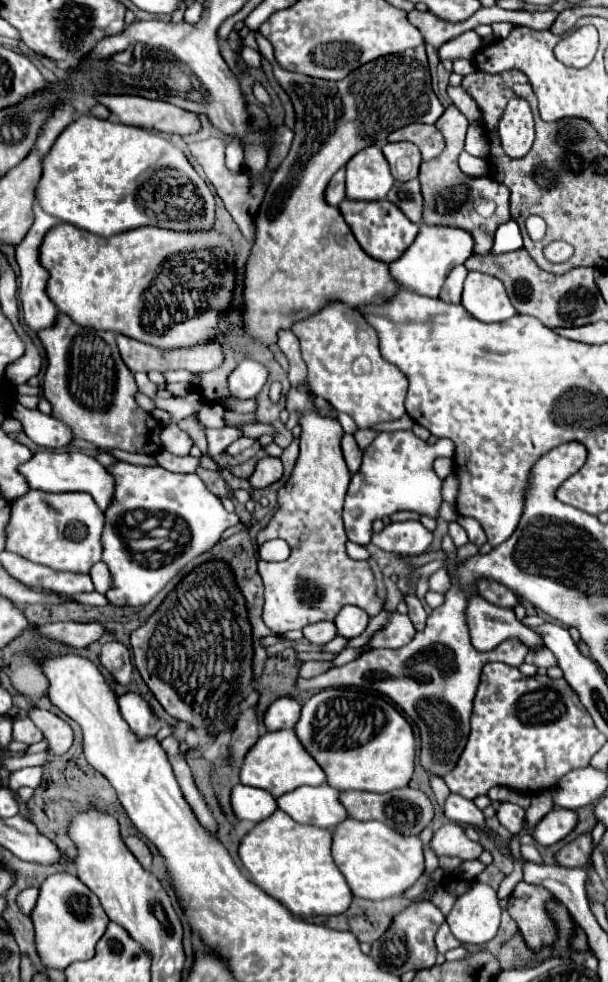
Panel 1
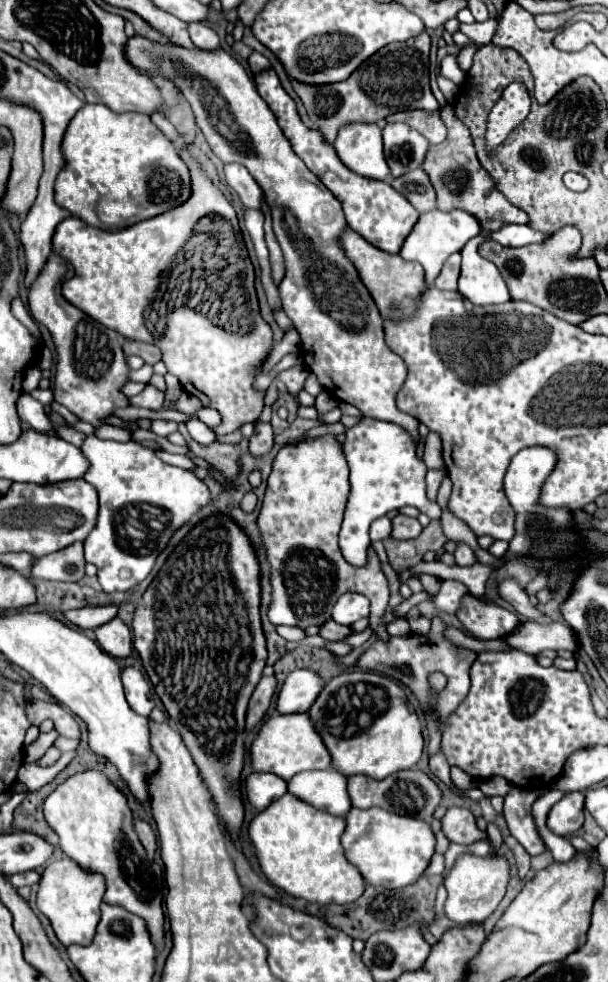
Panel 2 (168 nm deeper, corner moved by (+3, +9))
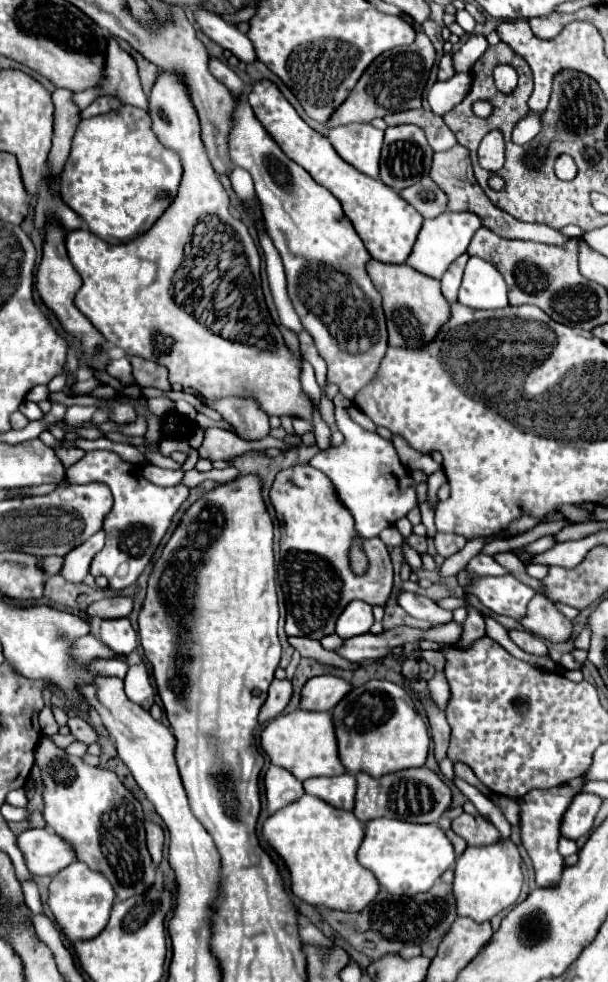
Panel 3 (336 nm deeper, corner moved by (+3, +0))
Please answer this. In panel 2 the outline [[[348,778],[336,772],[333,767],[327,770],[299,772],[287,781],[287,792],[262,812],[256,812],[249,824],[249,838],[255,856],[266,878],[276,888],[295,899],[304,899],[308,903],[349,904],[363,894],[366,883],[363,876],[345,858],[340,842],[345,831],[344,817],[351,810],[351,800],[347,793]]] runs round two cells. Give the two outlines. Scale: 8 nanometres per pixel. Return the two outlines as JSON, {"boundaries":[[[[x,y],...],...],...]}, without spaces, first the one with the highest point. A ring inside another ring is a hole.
{"boundaries":[[[[330,767],[321,771],[299,772],[287,781],[287,791],[298,801],[306,802],[317,810],[345,817],[352,808],[347,783],[346,776]]],[[[287,791],[265,810],[256,812],[248,831],[261,870],[284,893],[320,905],[353,903],[363,894],[364,878],[346,860],[340,842],[344,817],[317,810]]]]}

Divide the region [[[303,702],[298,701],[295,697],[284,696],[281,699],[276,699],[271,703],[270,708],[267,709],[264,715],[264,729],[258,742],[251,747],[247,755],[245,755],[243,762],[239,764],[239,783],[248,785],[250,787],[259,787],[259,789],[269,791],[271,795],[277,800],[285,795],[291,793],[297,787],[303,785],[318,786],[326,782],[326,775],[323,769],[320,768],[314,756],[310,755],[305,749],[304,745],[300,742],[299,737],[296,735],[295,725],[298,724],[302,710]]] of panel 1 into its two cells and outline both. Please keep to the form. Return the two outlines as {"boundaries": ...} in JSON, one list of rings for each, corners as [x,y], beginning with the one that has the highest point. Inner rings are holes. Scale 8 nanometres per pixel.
{"boundaries":[[[[284,696],[271,703],[264,715],[264,729],[277,731],[280,729],[295,728],[300,719],[303,702],[295,697]]],[[[295,728],[264,731],[239,764],[239,783],[269,791],[277,800],[303,785],[318,786],[326,775],[314,756],[310,755],[296,735]]]]}

